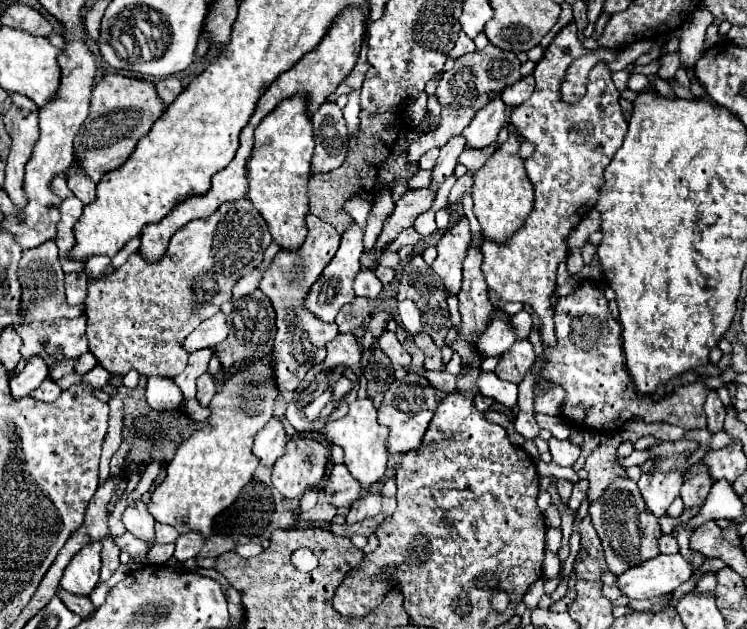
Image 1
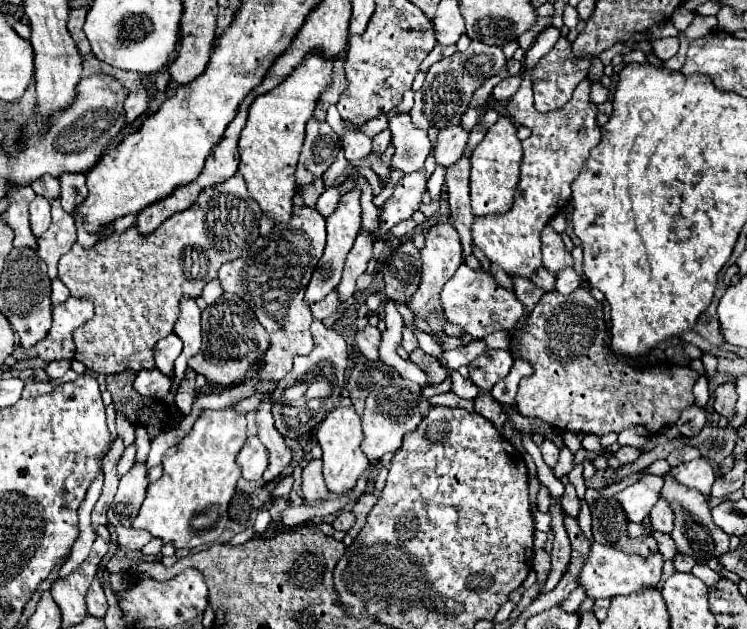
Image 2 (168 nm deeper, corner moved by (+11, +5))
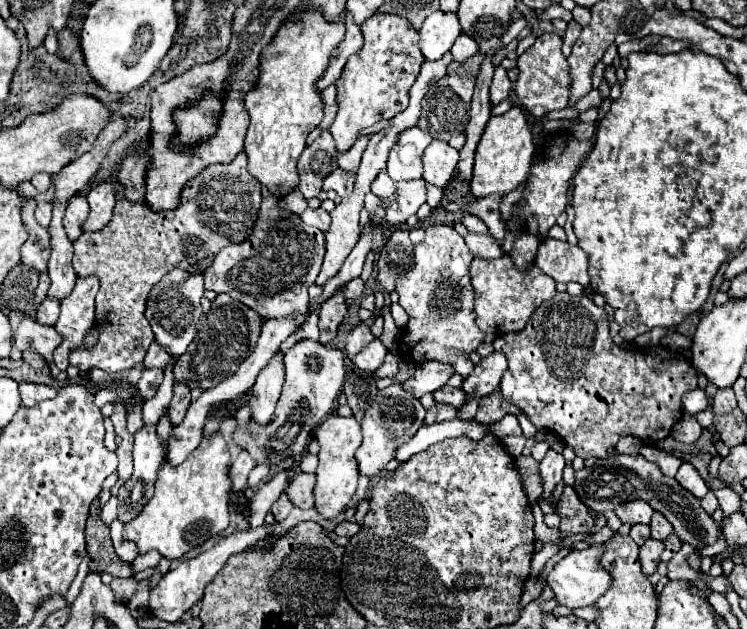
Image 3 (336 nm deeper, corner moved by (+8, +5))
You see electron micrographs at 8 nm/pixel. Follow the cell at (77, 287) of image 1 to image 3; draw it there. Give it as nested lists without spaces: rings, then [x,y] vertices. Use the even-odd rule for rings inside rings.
[[[44,299],[42,305],[40,305],[40,309],[38,309],[36,321],[40,325],[54,325],[56,323],[56,317],[58,317],[58,311],[60,311],[60,303],[58,301]]]

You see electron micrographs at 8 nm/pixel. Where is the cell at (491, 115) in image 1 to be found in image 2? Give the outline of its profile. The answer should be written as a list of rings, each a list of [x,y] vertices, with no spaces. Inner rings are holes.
[[[447,125],[441,129],[437,145],[435,145],[435,159],[439,165],[453,165],[465,151],[469,141],[469,133],[463,125]]]

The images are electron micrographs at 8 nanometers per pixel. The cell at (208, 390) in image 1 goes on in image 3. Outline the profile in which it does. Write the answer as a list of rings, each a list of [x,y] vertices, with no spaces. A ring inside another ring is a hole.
[[[176,383],[176,385],[174,385],[174,397],[172,397],[170,407],[168,407],[168,417],[170,417],[170,423],[172,423],[174,427],[182,423],[188,405],[190,405],[190,389],[188,389],[186,385]]]

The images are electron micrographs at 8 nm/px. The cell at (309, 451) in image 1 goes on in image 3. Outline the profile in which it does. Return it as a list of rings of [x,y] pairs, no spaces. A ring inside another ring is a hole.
[[[278,351],[270,363],[260,371],[254,387],[252,387],[252,397],[248,399],[250,407],[252,407],[252,417],[256,419],[256,423],[264,425],[268,419],[272,419],[274,413],[274,405],[280,397],[280,389],[284,383],[284,355],[282,351]]]

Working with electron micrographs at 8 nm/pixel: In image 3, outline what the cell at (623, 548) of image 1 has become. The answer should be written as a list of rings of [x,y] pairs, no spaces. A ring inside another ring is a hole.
[[[648,539],[642,547],[640,547],[640,561],[642,561],[642,571],[644,575],[652,575],[656,573],[656,567],[660,563],[660,555],[664,551],[664,543],[656,541],[656,539]]]

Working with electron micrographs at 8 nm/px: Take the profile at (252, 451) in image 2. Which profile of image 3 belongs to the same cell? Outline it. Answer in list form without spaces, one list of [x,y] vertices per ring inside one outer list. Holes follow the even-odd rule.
[[[240,453],[238,457],[236,457],[236,461],[232,463],[232,467],[230,467],[230,479],[232,479],[232,491],[236,493],[236,491],[244,491],[246,487],[248,487],[248,483],[246,483],[246,479],[248,479],[248,473],[252,471],[256,467],[256,461],[252,461],[252,457],[248,455],[248,453]]]

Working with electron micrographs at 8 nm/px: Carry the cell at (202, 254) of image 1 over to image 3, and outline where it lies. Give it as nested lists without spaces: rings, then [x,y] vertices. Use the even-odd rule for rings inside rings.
[[[242,151],[230,163],[208,165],[204,171],[200,171],[196,177],[192,177],[180,191],[180,205],[176,209],[152,211],[146,205],[146,201],[134,203],[128,199],[120,199],[114,205],[114,217],[112,217],[110,225],[100,233],[90,233],[90,231],[84,233],[80,237],[80,241],[74,245],[74,259],[72,259],[74,271],[80,277],[96,275],[100,279],[100,289],[96,295],[96,325],[94,325],[98,329],[100,337],[92,349],[86,349],[82,345],[76,351],[72,351],[70,365],[78,367],[82,371],[100,367],[108,373],[114,373],[114,371],[122,371],[122,369],[132,369],[136,363],[142,363],[148,345],[154,341],[152,329],[148,329],[148,321],[144,319],[146,299],[148,299],[152,285],[156,285],[156,281],[160,281],[160,277],[164,277],[164,273],[168,273],[168,269],[176,269],[176,267],[200,269],[200,273],[202,273],[204,269],[208,269],[208,263],[212,263],[212,257],[224,245],[244,241],[248,237],[248,233],[252,231],[256,213],[260,209],[260,201],[262,201],[260,187],[262,187],[260,181],[256,181],[256,177],[252,177],[248,173],[246,153]],[[144,251],[146,251],[146,263],[134,263],[144,255]]]

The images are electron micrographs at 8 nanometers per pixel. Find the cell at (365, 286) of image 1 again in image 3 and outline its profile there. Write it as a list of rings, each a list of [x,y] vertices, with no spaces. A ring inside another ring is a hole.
[[[358,277],[358,279],[352,279],[352,281],[344,287],[344,297],[350,299],[350,301],[362,297],[362,293],[364,293],[364,281],[362,281],[360,277]]]

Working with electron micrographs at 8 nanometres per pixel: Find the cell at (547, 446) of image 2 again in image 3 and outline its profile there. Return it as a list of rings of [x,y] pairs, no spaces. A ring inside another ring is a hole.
[[[548,451],[546,457],[540,461],[540,477],[542,477],[542,487],[544,487],[544,499],[548,499],[554,491],[554,487],[562,481],[562,469],[566,467],[566,461],[562,453]]]

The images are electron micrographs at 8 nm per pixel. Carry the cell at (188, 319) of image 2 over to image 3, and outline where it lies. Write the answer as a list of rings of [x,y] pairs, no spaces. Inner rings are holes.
[[[180,267],[168,271],[148,293],[144,317],[152,327],[154,341],[174,357],[184,353],[184,349],[192,343],[192,337],[196,335],[194,325],[202,315],[202,307],[200,307],[202,293],[204,293],[202,273],[188,273]]]

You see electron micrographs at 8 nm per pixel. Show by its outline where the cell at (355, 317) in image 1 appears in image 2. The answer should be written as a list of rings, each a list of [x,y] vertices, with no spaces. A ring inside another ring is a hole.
[[[337,291],[329,293],[321,303],[317,303],[317,305],[312,305],[310,307],[311,313],[313,313],[313,317],[315,317],[317,321],[323,321],[323,319],[329,319],[329,317],[335,317],[341,309],[343,309],[343,301],[339,299]]]

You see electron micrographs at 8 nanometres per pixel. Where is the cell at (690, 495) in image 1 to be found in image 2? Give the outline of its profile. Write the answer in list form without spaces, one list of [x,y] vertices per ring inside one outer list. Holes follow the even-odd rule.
[[[661,499],[657,501],[657,505],[653,507],[651,517],[651,525],[655,531],[663,531],[663,533],[671,533],[673,531],[673,509],[669,505],[669,501]]]

